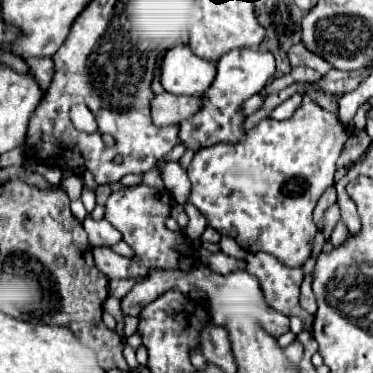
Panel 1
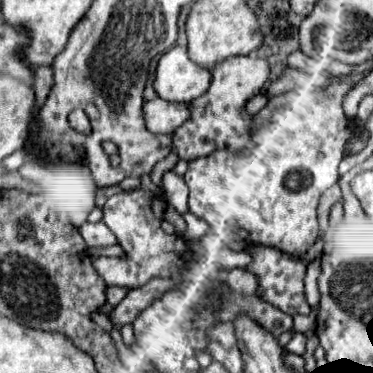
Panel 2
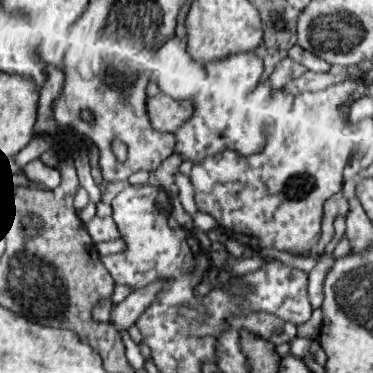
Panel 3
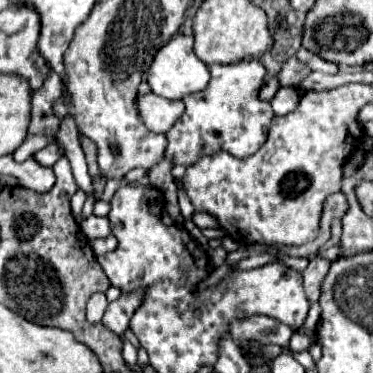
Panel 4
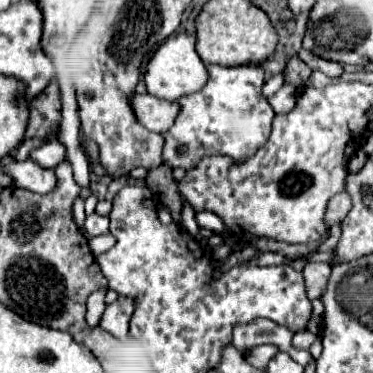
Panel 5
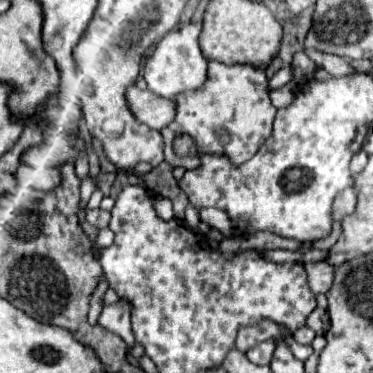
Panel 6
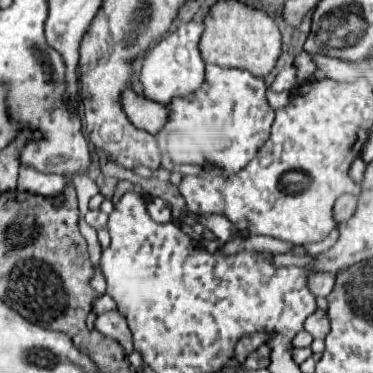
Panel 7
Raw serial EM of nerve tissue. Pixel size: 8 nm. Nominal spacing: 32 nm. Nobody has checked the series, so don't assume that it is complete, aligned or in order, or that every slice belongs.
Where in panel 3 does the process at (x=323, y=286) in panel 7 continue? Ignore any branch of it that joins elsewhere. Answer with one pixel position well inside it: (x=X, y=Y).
(x=317, y=275)

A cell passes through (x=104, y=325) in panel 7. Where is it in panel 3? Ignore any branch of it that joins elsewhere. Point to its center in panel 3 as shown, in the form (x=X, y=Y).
(x=124, y=314)

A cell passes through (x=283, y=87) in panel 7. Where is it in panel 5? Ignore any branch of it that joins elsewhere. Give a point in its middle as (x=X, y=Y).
(x=272, y=87)

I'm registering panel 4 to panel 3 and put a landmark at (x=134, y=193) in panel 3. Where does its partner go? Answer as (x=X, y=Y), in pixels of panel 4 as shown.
(x=129, y=192)

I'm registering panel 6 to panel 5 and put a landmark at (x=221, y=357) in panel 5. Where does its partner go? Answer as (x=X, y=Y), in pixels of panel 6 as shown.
(x=223, y=353)

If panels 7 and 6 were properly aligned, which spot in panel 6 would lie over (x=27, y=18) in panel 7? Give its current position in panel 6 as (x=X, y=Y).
(x=25, y=22)

